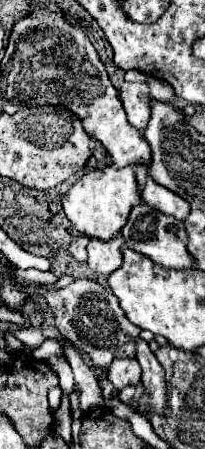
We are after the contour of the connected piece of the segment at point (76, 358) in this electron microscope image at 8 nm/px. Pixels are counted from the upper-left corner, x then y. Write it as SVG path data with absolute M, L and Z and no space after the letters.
M70 344L62 346L62 352L66 356L66 360L70 362L70 366L74 368L74 378L76 378L76 388L78 388L78 400L80 400L80 410L88 412L92 408L100 408L104 406L104 398L102 398L102 388L98 384L96 372L82 360L82 356L78 354L78 350Z

